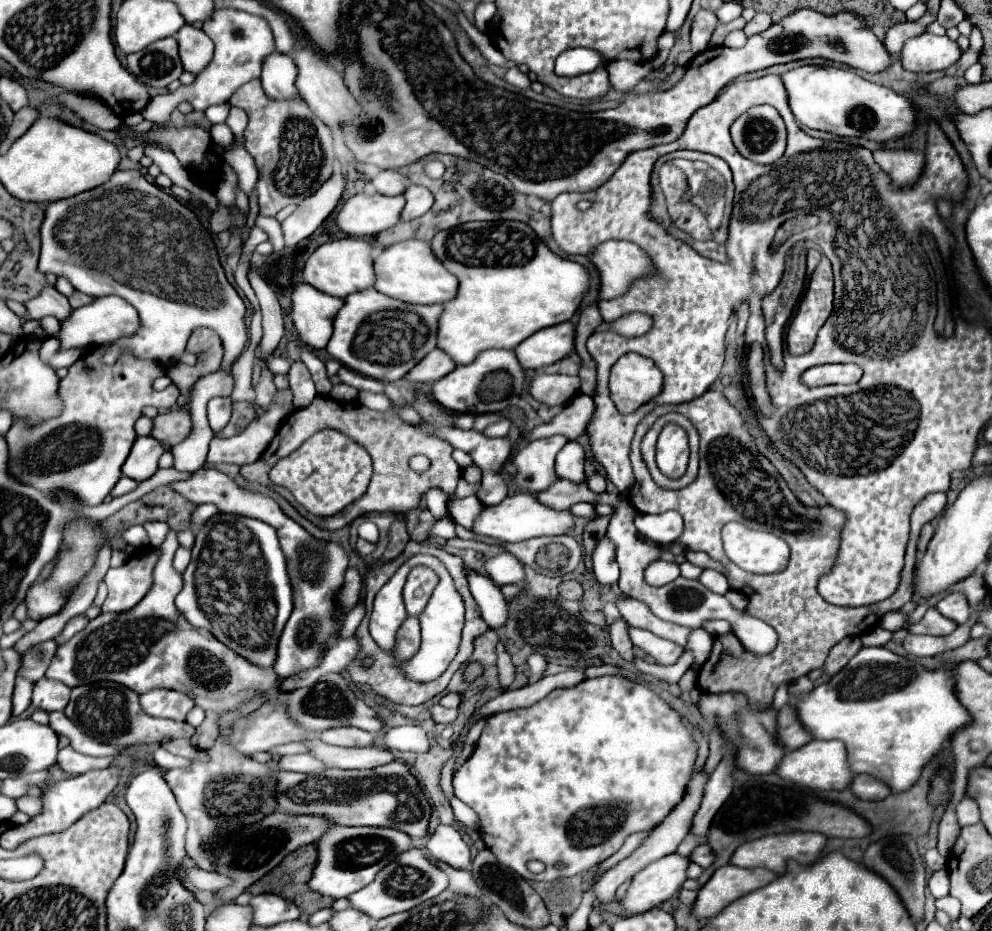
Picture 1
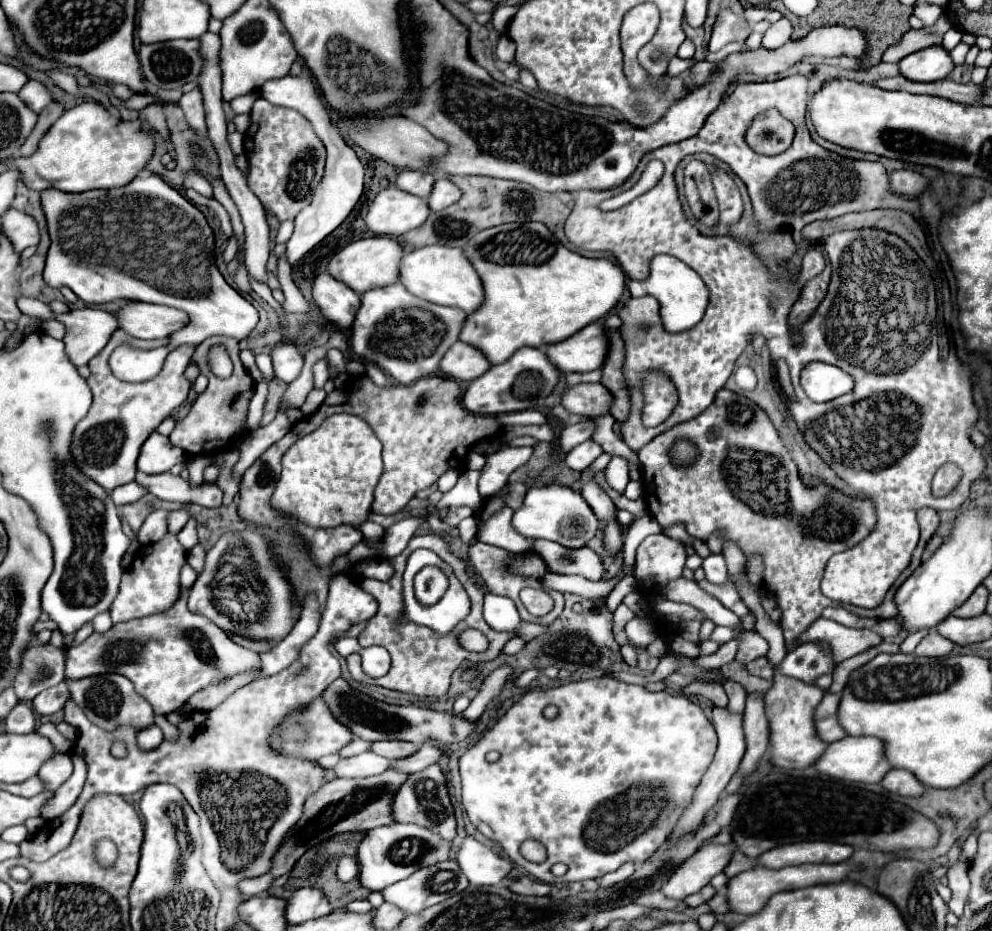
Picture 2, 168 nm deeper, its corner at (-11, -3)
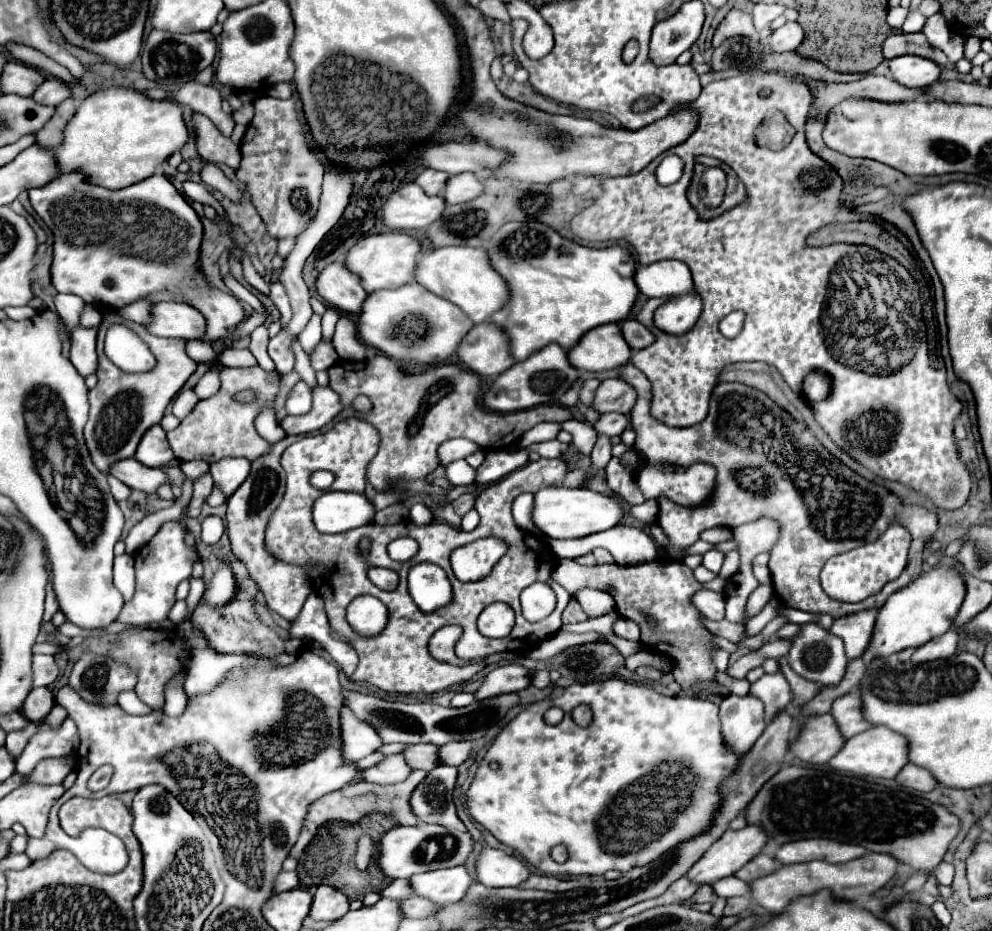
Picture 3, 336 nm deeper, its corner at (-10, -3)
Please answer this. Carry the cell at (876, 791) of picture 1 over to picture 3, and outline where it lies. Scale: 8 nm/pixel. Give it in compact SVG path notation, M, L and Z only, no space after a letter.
M907 763L895 777L895 781L907 789L919 791L919 793L929 793L937 785L937 781L929 775L929 771L915 767L913 763Z

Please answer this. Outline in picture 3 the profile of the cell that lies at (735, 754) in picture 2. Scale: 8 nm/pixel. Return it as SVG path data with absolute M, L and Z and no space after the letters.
M727 695L719 703L719 721L725 745L739 755L745 755L765 729L763 703L751 695Z

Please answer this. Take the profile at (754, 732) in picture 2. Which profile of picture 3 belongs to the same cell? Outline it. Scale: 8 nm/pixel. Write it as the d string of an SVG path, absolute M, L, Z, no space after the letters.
M765 673L759 681L751 683L749 695L763 701L765 723L771 723L773 717L777 717L777 713L781 713L785 709L785 705L789 705L791 687L789 687L787 679L783 677L783 673L773 673L773 675Z

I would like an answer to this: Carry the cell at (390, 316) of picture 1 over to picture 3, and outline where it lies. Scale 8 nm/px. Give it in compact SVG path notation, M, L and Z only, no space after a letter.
M415 281L397 289L369 293L357 321L359 337L365 345L379 349L401 367L409 367L409 371L447 361L471 327L473 321L457 305L425 291Z

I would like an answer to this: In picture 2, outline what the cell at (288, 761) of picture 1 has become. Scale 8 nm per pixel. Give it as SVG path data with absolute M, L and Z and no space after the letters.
M362 753L350 759L344 759L342 763L338 763L332 771L338 777L370 777L370 775L378 775L384 773L390 767L388 759L382 759L380 755L370 753Z

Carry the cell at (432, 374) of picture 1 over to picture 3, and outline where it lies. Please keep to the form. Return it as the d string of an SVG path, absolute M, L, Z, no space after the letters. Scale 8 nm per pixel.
M493 323L475 325L459 343L457 359L479 377L497 377L515 363L509 355L507 335Z

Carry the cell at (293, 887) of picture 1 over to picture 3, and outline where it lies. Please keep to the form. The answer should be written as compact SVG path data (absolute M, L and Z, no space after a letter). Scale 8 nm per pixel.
M367 815L363 817L363 821L359 823L329 823L325 827L321 827L315 835L315 839L307 845L305 853L301 859L299 859L299 865L297 865L297 873L299 873L299 885L301 887L317 887L317 885L331 885L335 887L337 891L343 891L347 895L349 901L355 901L355 899L363 899L367 893L371 891L381 891L385 889L391 881L389 877L381 875L381 871L377 871L375 865L371 865L369 869L365 871L359 871L357 865L355 865L355 853L357 853L357 841L361 835L369 835L373 839L381 839L379 835L385 835L385 831L389 831L391 827L395 827L395 823L387 817L381 817L381 815Z

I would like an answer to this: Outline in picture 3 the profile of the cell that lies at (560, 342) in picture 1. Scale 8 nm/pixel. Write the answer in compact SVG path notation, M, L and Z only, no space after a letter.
M619 323L599 325L587 331L573 349L567 351L569 363L579 371L609 371L627 363L631 347L621 335Z

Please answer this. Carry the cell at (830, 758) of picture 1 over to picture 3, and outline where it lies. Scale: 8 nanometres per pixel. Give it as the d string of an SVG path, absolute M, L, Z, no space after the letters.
M871 727L851 739L845 741L841 751L829 761L833 769L847 771L853 775L865 775L875 779L893 779L901 767L909 763L907 759L907 741L903 735L897 735L895 731L889 731L887 727Z

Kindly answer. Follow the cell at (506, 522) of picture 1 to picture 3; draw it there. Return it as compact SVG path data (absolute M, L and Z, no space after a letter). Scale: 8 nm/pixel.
M549 485L535 493L533 513L531 521L533 525L551 539L579 539L587 537L605 529L611 529L617 525L617 521L623 517L621 503L615 497L595 493L585 487L561 487L561 485Z

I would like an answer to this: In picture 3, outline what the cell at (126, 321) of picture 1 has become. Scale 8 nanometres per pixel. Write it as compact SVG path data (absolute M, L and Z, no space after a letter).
M157 303L151 307L151 321L145 325L157 337L199 339L205 333L205 317L187 303Z

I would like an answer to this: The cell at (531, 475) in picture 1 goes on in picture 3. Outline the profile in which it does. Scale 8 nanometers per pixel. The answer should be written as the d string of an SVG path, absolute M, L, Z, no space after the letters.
M605 413L605 415L601 415L601 417L593 423L593 429L595 429L599 435L613 437L613 435L621 435L621 431L625 431L627 423L629 423L627 415L621 415L621 413Z

